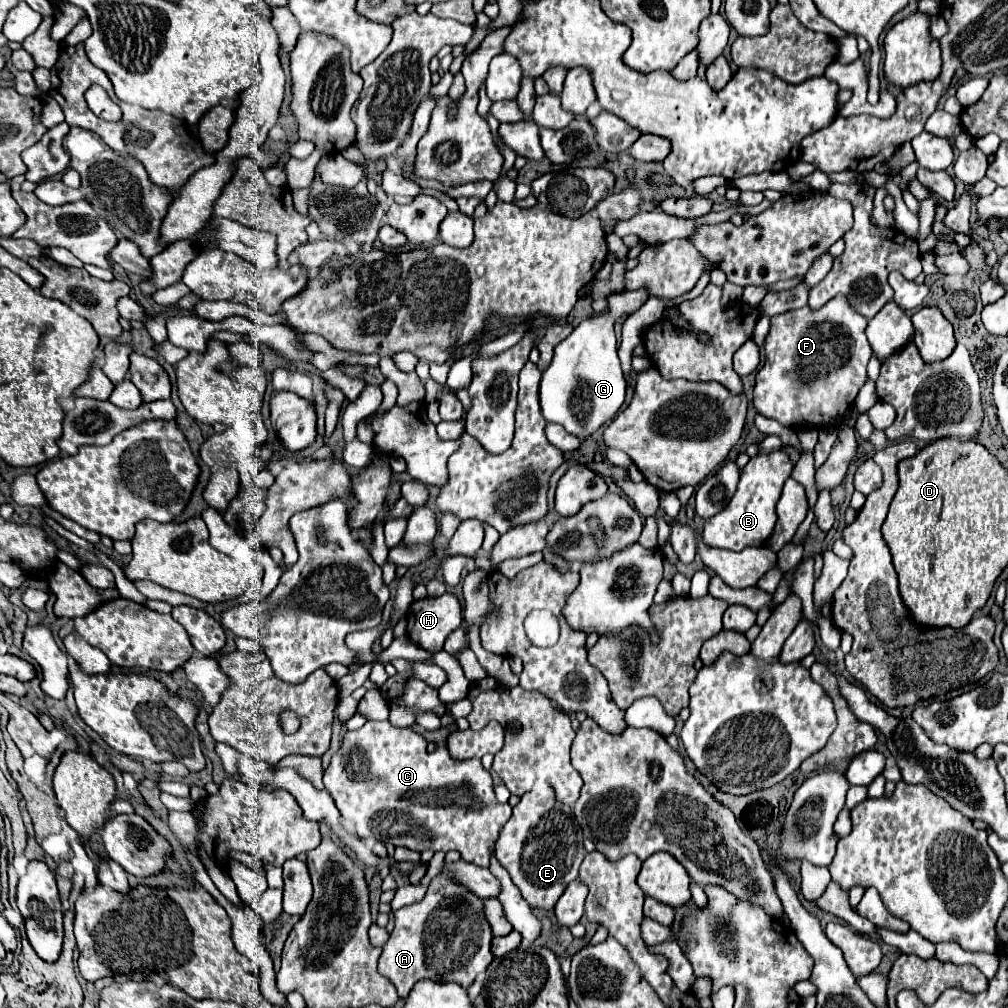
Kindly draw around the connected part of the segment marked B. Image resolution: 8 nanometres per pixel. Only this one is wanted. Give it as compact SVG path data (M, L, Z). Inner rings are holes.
M776 449L770 453L758 451L758 455L752 457L740 471L738 491L734 493L728 507L720 511L720 515L714 515L704 523L702 541L708 547L730 549L730 551L742 551L744 547L762 547L774 531L776 503L782 495L786 479L792 473L792 467L794 463L784 449Z

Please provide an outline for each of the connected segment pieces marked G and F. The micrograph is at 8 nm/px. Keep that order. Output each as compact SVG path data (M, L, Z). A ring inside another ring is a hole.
M602 313L582 321L554 349L554 359L540 381L540 407L546 421L560 423L570 435L586 441L606 421L616 417L626 397L626 381L616 355L616 317Z
M836 295L834 299L830 299L830 301L828 301L824 307L820 307L820 309L810 309L808 305L804 305L804 307L800 307L800 309L790 309L790 311L786 311L786 313L780 313L780 315L770 317L770 331L768 331L768 335L766 335L766 341L764 341L766 363L764 363L764 367L758 371L758 375L756 375L756 387L754 387L754 407L758 409L758 413L762 413L764 417L770 417L770 419L776 419L778 423L788 425L788 427L790 427L790 425L804 425L804 427L822 429L822 427L830 425L836 417L838 417L838 421L842 421L844 413L852 407L854 397L858 395L860 387L862 387L864 381L866 381L866 363L868 363L868 359L872 357L872 349L870 349L870 343L868 343L866 333L864 333L866 325L868 325L868 319L866 319L864 315L860 315L854 307L850 307L850 303L848 303L848 299L846 299L844 295Z

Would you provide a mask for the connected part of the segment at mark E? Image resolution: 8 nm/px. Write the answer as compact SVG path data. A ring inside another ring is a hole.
M536 783L532 791L524 793L514 807L510 821L496 843L496 859L510 873L522 897L540 909L552 909L568 883L578 877L580 863L586 855L582 829L576 823L572 809L556 799L550 783Z

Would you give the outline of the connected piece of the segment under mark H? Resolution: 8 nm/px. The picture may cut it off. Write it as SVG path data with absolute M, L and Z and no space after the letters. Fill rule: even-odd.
M456 595L424 597L412 601L406 613L408 639L430 653L442 651L446 637L462 623L462 605Z

